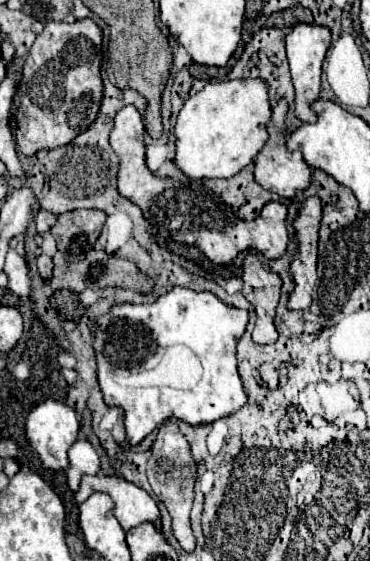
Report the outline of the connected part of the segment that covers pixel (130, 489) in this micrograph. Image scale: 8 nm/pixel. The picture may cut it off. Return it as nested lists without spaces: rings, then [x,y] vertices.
[[[83,475],[81,487],[75,493],[77,503],[83,503],[93,491],[109,493],[115,501],[115,509],[111,511],[121,527],[125,531],[137,527],[139,523],[159,521],[159,509],[157,503],[135,483],[129,483],[127,479],[115,477],[115,475]]]

